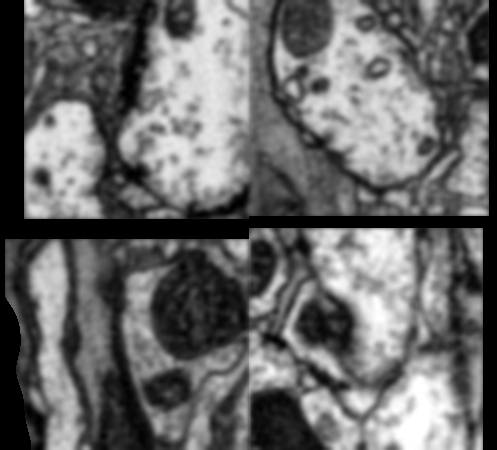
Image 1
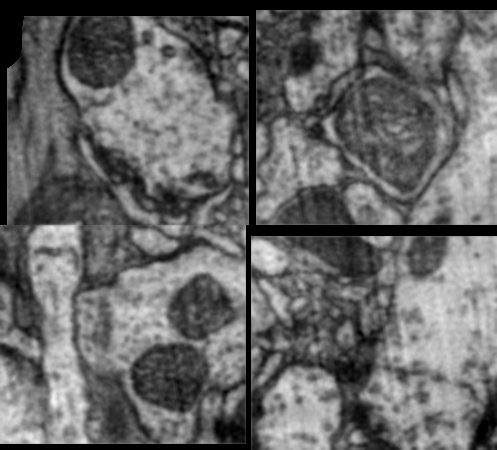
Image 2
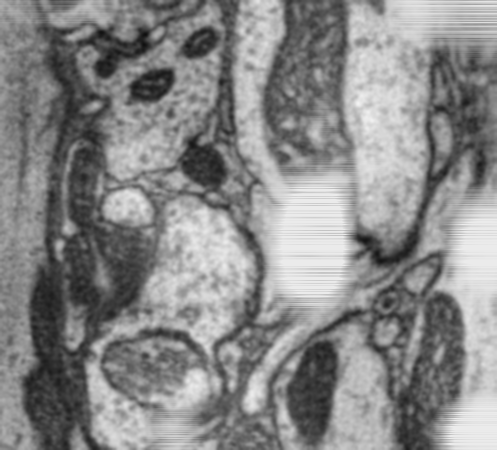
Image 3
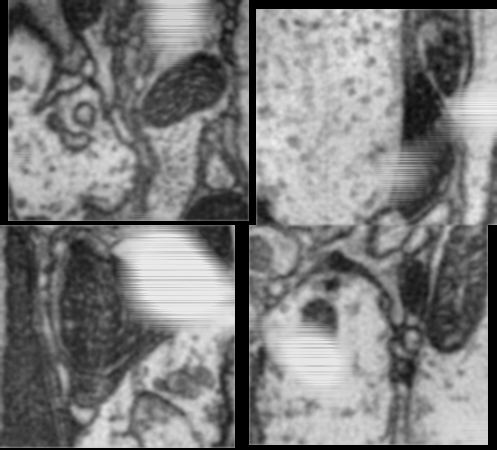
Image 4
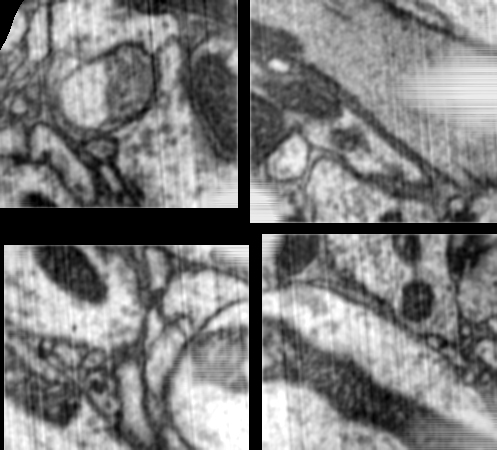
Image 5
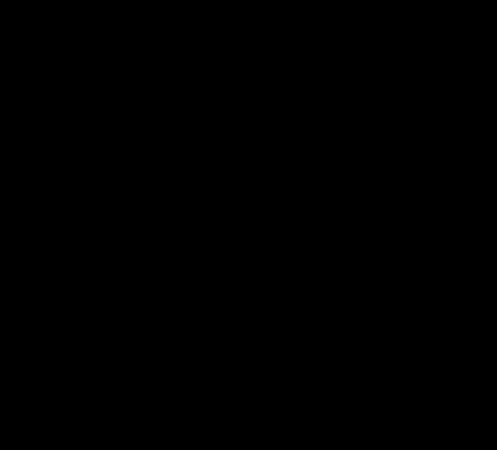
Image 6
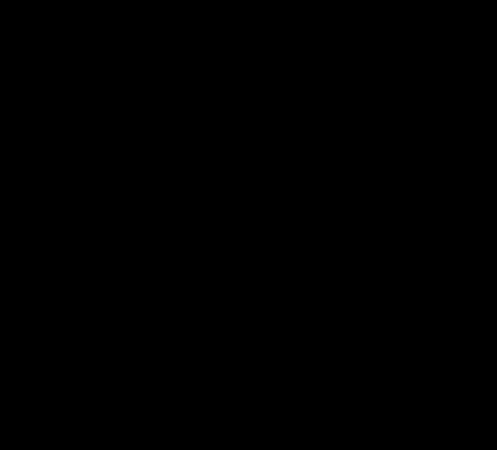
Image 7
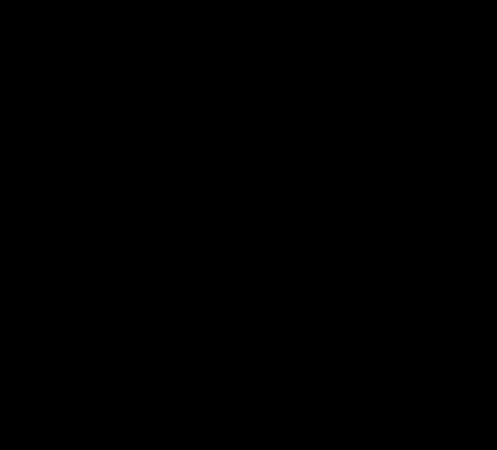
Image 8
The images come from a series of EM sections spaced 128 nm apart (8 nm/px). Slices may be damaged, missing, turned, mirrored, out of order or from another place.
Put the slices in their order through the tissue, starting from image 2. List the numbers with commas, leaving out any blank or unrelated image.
2, 1, 4, 5, 3

